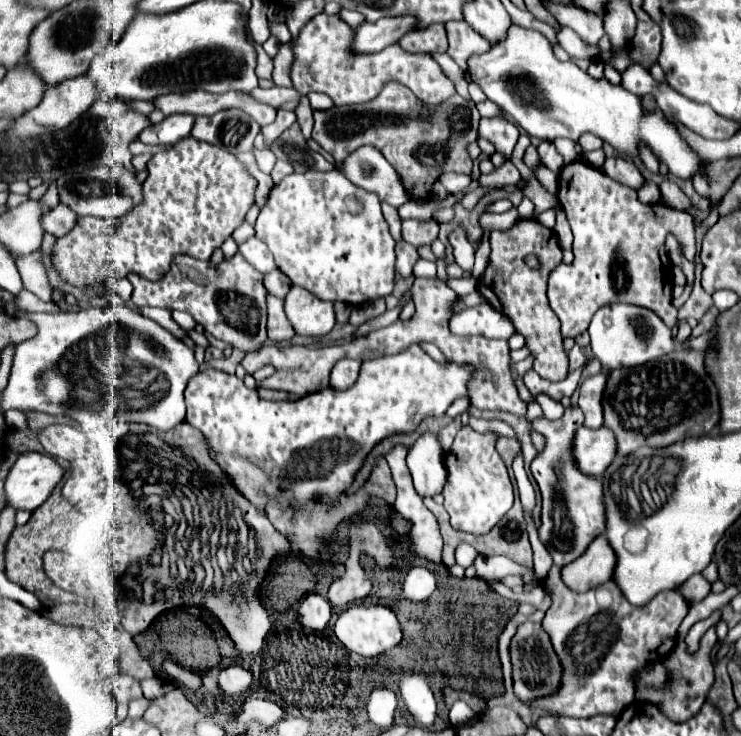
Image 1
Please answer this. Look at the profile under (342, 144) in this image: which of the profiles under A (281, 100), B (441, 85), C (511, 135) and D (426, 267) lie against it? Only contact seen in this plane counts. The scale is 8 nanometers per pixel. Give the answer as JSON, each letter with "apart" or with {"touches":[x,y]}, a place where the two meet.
{"A":"apart","B":{"touches":[379,93]},"C":{"touches":[478,126]},"D":"apart"}

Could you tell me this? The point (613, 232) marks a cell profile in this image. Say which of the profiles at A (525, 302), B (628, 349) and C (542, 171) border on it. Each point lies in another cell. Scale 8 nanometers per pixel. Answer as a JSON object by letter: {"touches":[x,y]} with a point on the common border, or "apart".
{"A":{"touches":[549,301]},"B":{"touches":[634,305]},"C":{"touches":[558,183]}}

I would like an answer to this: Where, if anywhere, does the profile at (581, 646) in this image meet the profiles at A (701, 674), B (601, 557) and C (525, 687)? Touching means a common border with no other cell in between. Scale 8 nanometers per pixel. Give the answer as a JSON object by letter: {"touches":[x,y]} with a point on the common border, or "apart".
{"A":{"touches":[671,651]},"B":{"touches":[577,591]},"C":{"touches":[561,666]}}

